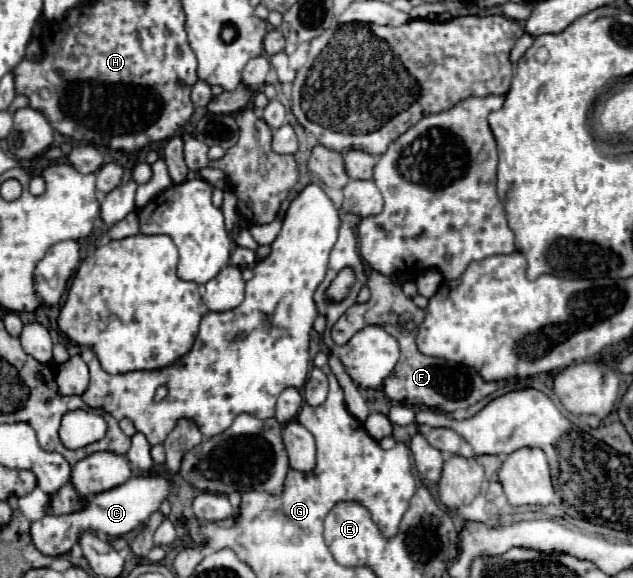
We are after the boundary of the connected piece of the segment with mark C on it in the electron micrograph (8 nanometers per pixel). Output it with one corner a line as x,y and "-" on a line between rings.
157,475
131,477
127,483
115,489
109,489
85,499
83,509
71,515
43,515
39,521
31,523
31,539
43,555
59,557
71,551
71,547
79,541
83,531
93,531
93,533
101,531
109,537
127,535
135,527
141,527
149,519
149,515
159,509
167,493
169,493
169,479
165,477
157,477

